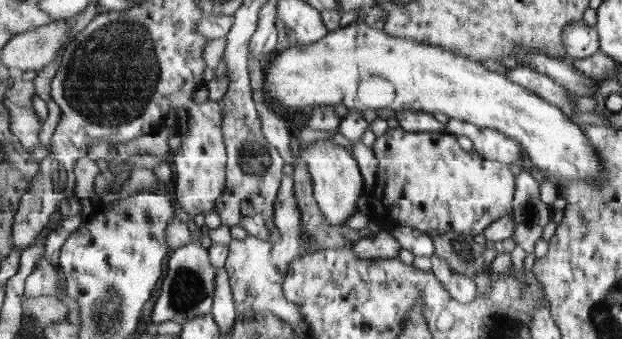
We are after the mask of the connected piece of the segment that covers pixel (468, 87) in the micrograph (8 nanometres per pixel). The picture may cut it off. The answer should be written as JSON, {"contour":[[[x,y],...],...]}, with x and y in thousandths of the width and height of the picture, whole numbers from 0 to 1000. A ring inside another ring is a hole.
{"contour":[[[584,62],[531,91],[523,112],[503,133],[479,133],[447,153],[424,201],[426,283],[444,295],[465,330],[535,307],[548,307],[559,322],[577,327],[590,319],[629,319],[633,327],[714,330],[722,348],[746,354],[773,378],[797,378],[833,413],[847,472],[867,501],[881,501],[884,513],[904,531],[958,531],[974,507],[960,442],[953,437],[949,407],[937,383],[937,369],[924,366],[918,348],[912,348],[912,336],[897,310],[873,295],[838,248],[822,242],[809,218],[783,206],[770,180],[738,165],[709,139],[677,130],[664,115],[627,106],[595,83]]]}

